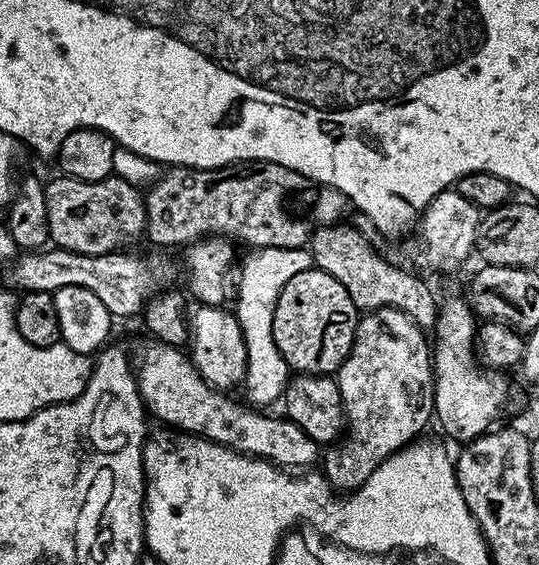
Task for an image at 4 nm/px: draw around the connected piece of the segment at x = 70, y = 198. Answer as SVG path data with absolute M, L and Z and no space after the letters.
M61 174L55 176L55 180L51 184L47 183L44 189L49 239L57 247L85 256L99 256L105 252L125 249L127 247L125 244L132 243L137 236L141 237L145 233L146 203L143 193L135 185L129 184L126 180L122 180L113 174L96 182L77 180Z

